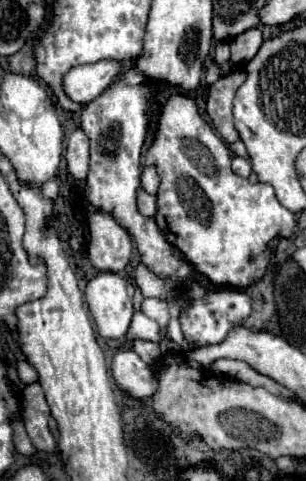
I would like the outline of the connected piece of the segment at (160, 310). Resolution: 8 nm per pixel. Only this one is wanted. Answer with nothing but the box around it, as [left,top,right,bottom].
[143,298,171,337]

